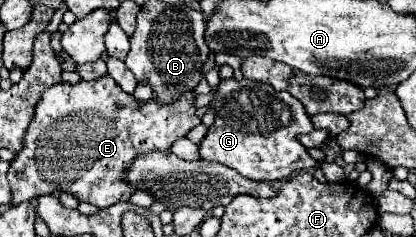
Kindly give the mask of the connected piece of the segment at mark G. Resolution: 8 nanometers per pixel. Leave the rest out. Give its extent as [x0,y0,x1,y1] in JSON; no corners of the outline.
[199,77,317,181]

